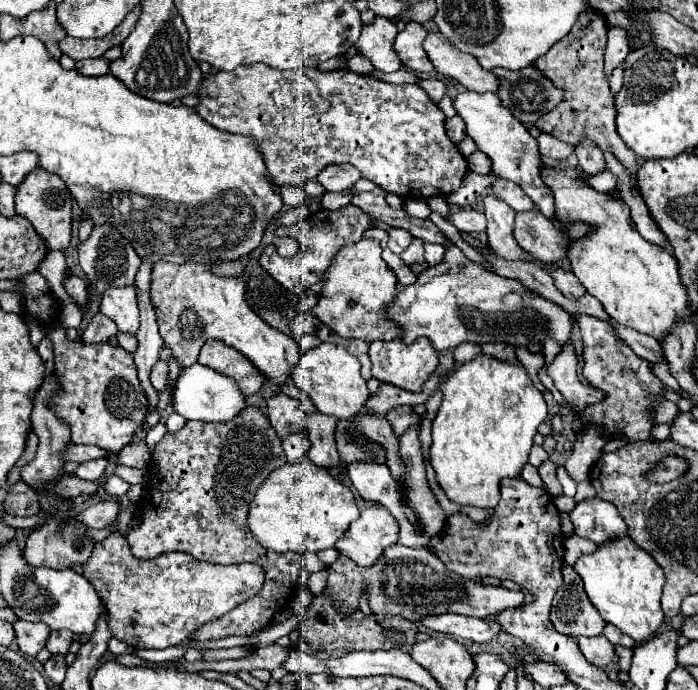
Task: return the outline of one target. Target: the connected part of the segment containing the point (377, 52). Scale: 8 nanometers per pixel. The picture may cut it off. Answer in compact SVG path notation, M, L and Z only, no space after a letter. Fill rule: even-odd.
M377 17L371 27L361 29L361 37L357 39L357 49L361 55L365 55L375 69L383 73L393 73L403 67L399 61L399 55L393 49L397 37L397 27L393 21L385 17Z

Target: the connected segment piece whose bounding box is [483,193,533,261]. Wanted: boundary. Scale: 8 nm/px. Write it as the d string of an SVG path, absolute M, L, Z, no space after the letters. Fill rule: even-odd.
M493 193L483 197L483 209L485 209L485 217L487 217L489 247L495 249L495 253L499 253L505 259L533 261L531 257L525 257L521 253L521 247L515 243L515 237L513 237L515 211Z

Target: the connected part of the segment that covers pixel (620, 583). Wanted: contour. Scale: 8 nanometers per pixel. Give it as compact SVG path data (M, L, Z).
M621 537L609 545L599 545L595 553L583 555L575 563L575 569L581 575L585 591L599 615L637 643L645 643L663 625L665 615L661 609L661 591L665 573L653 557L635 547L629 537Z

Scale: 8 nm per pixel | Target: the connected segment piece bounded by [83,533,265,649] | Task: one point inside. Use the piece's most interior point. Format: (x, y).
(154, 603)

